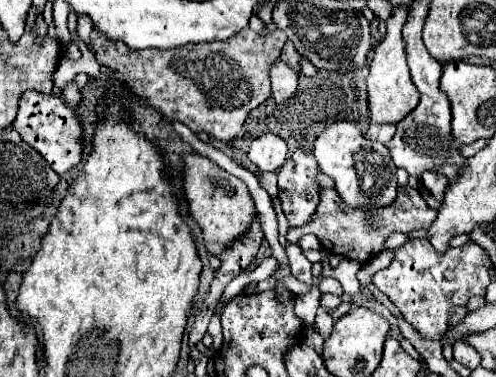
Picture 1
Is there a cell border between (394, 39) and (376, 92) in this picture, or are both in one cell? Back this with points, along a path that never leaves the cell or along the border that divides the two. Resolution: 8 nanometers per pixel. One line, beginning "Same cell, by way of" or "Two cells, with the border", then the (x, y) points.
Same cell, by way of (383, 83)

